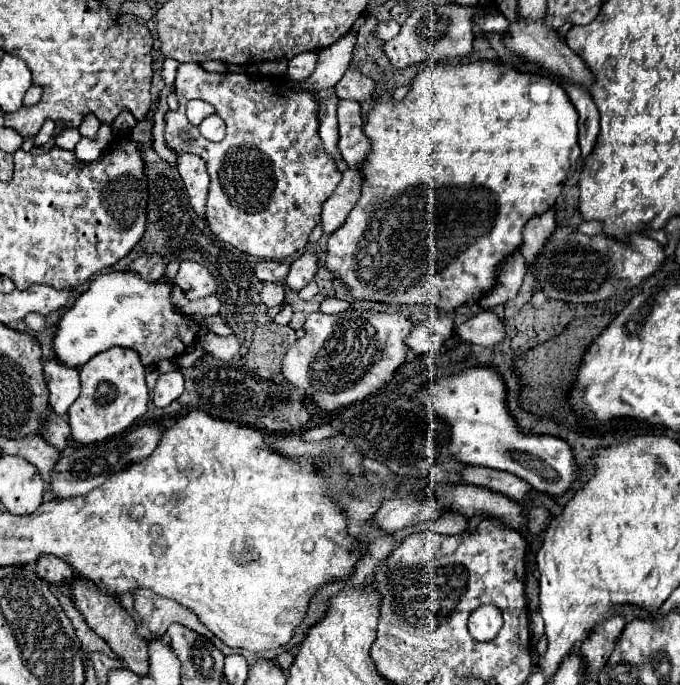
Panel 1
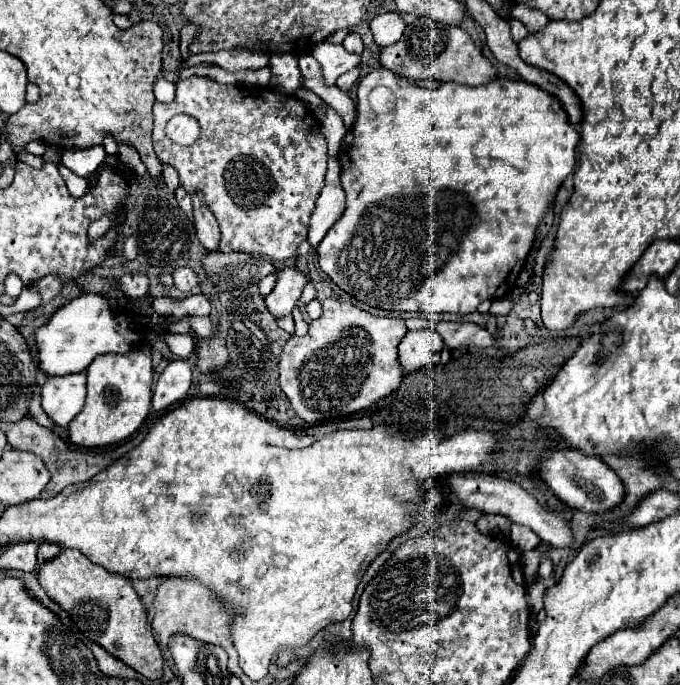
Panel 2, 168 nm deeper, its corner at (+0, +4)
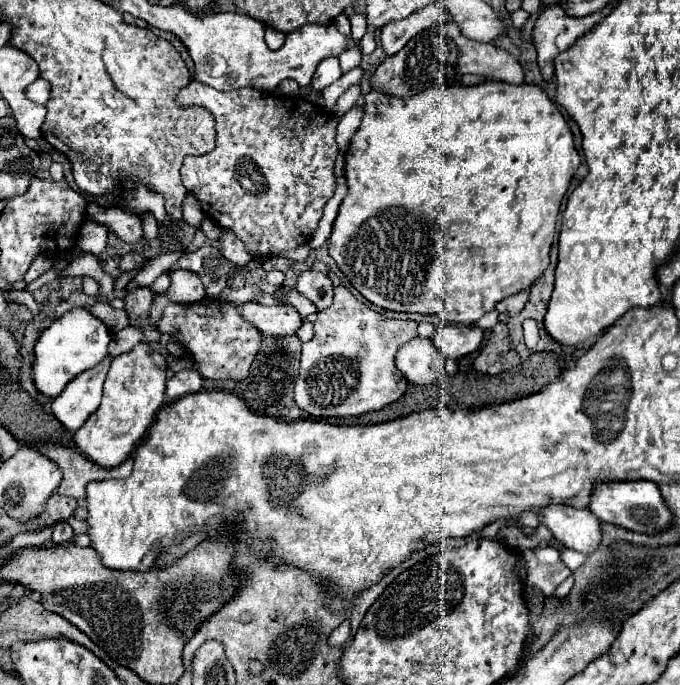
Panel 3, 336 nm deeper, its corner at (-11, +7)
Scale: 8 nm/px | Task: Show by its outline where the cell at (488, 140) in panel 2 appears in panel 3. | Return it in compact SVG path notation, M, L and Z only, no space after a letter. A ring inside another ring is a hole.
M481 82L477 86L451 86L451 88L427 88L415 96L399 98L389 96L383 90L373 88L365 94L365 116L351 138L345 178L349 184L349 194L345 196L339 216L333 224L329 236L329 256L337 262L339 270L351 280L353 288L365 296L371 304L397 310L397 312L419 312L419 314L439 314L443 320L453 324L473 324L483 314L491 312L497 302L507 296L529 288L547 268L549 250L555 236L555 220L561 200L571 184L575 170L581 164L579 152L569 130L569 122L563 118L553 100L543 88L535 84L507 84L507 82Z

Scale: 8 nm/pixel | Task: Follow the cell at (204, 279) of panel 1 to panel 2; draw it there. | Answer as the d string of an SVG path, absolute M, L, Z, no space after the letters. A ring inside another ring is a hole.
M180 267L172 273L174 277L174 287L180 291L190 291L198 285L198 277L194 275L194 271L190 267Z

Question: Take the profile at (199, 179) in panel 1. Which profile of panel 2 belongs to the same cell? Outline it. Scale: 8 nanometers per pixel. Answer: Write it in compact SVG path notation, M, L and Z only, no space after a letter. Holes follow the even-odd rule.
M200 193L192 195L196 235L198 235L198 241L202 243L202 247L206 247L208 251L218 251L218 243L220 243L220 227L218 227L216 219L212 217L210 209L202 203L202 199L204 199L204 195L200 195Z

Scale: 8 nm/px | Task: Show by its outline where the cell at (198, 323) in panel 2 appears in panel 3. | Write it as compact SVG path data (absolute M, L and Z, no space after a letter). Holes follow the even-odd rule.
M245 302L239 310L247 322L255 324L259 330L271 336L295 334L301 326L301 316L291 304L261 306L257 302Z

